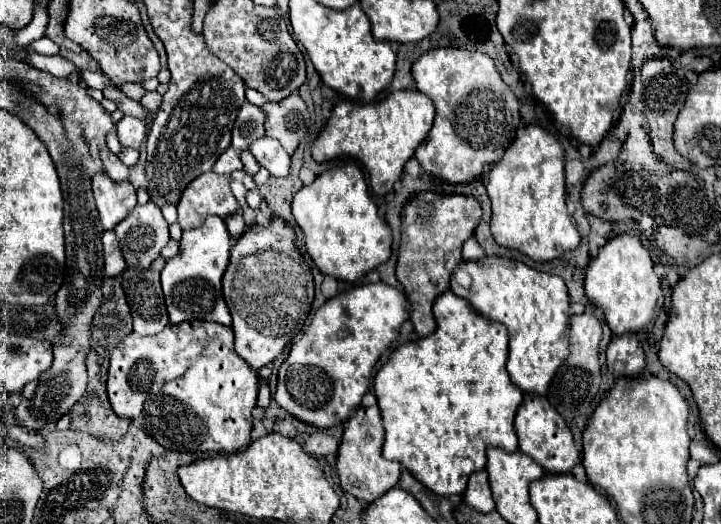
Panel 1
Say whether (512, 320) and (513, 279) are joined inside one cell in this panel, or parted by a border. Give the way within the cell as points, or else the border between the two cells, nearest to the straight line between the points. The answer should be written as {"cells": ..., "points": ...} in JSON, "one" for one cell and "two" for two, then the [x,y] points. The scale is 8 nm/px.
{"cells":"one","points":[[511,300]]}

